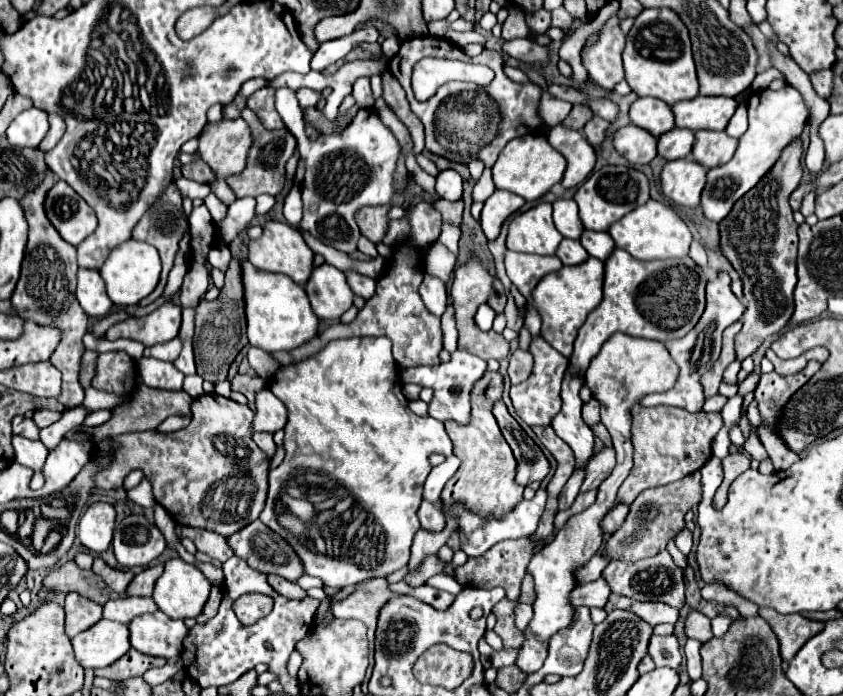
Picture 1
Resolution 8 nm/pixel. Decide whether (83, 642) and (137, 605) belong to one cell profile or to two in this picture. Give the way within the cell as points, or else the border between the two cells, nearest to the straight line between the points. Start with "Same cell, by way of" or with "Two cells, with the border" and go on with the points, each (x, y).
Two cells, with the border (103, 618), (110, 621), (117, 621), (118, 623), (123, 623), (124, 625), (128, 626)

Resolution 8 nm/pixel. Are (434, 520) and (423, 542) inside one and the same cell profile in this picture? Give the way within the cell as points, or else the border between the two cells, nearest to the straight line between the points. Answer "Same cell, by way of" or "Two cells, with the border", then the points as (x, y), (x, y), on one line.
Two cells, with the border (421, 528), (423, 530), (431, 532), (431, 534), (437, 534), (437, 532), (445, 530), (447, 525), (446, 515)

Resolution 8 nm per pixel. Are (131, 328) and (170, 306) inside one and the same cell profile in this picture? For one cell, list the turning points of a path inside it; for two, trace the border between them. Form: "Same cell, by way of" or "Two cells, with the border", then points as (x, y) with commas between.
Same cell, by way of (136, 335)

